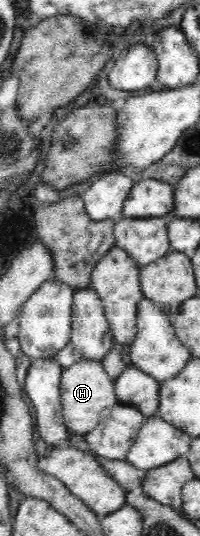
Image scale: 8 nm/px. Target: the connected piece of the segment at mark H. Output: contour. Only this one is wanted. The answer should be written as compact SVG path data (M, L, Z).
M83 359L63 371L61 384L61 415L67 431L76 436L95 429L111 409L119 404L115 393L115 380L110 379L101 362Z

